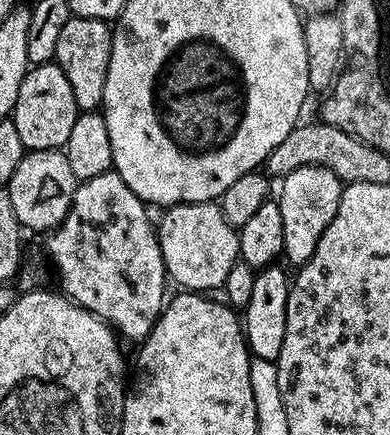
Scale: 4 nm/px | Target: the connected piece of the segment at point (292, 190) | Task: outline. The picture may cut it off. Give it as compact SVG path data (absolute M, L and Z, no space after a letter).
M317 164L290 170L290 174L283 176L279 184L278 203L282 216L284 243L282 256L293 266L299 266L310 258L310 254L314 254L314 246L318 246L318 238L322 238L322 230L326 230L326 226L330 226L330 218L338 214L338 202L344 184L338 178L338 174L334 174L334 170Z

